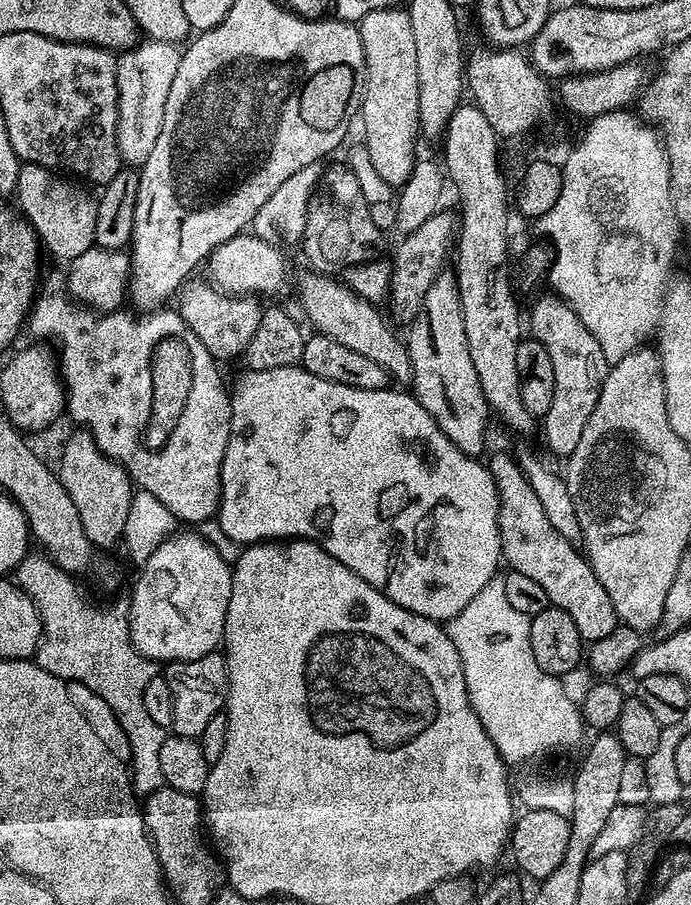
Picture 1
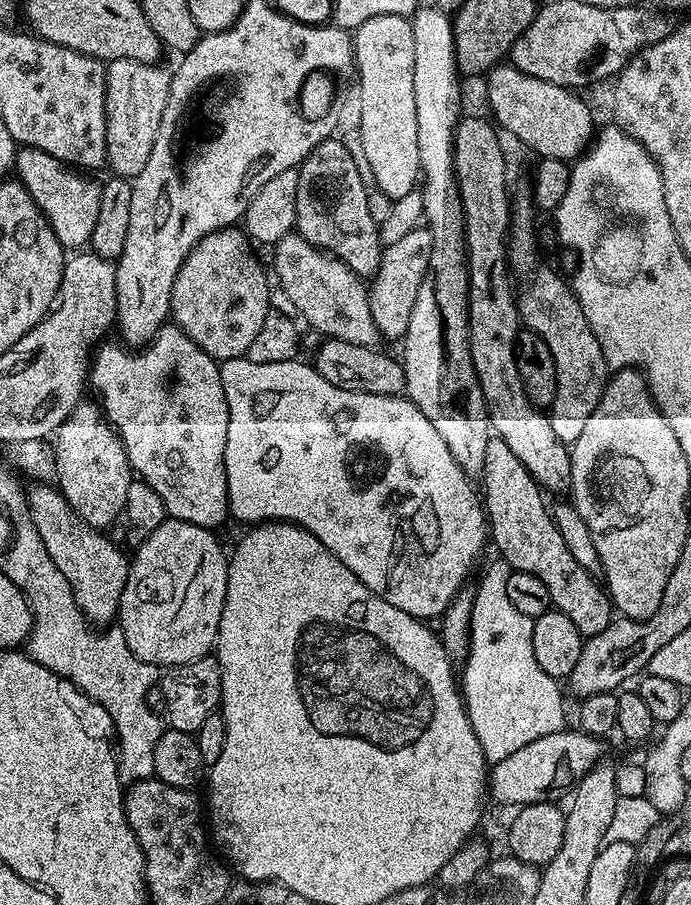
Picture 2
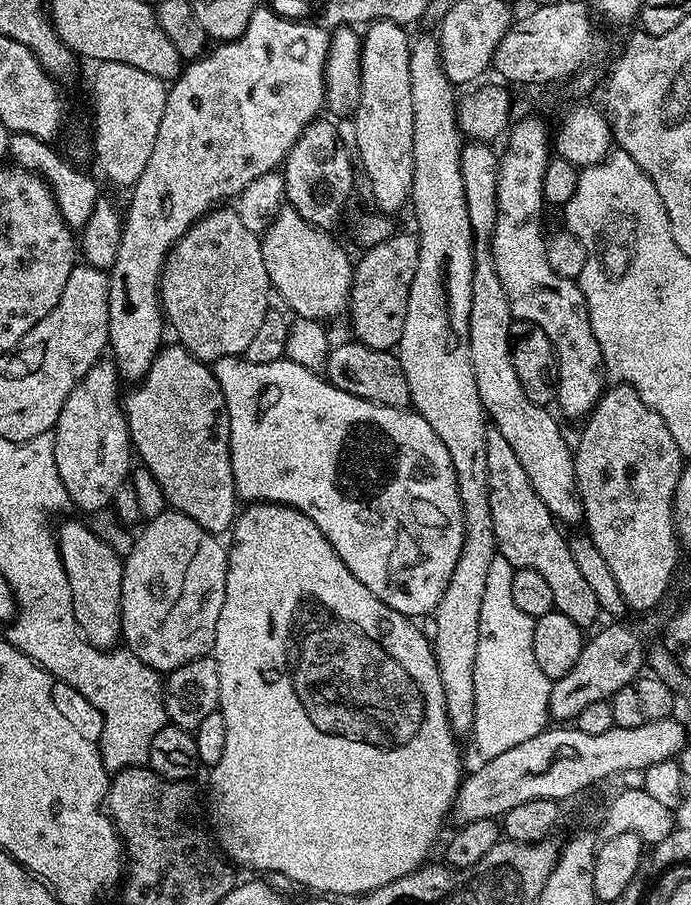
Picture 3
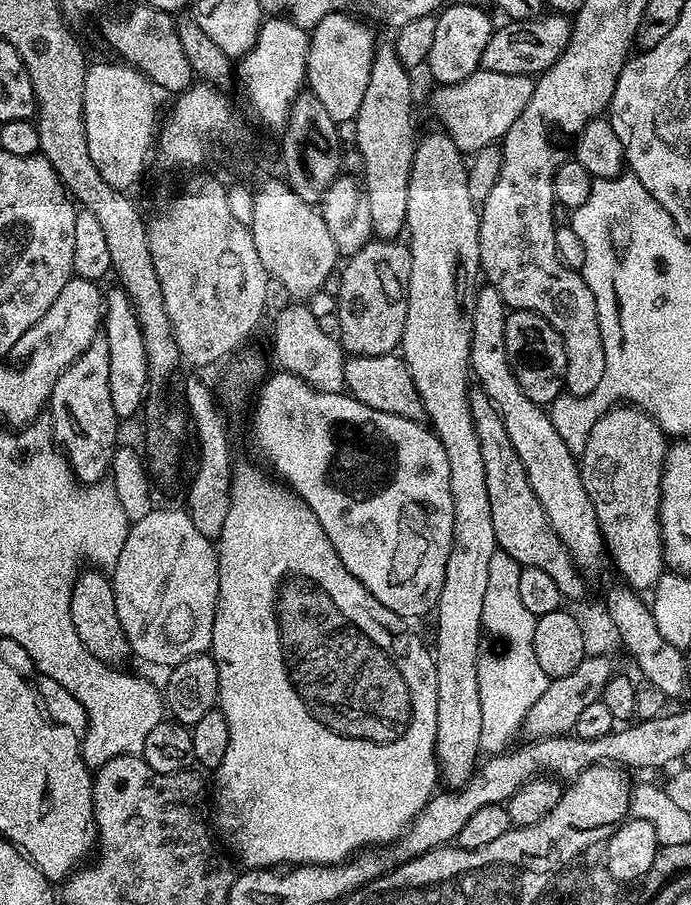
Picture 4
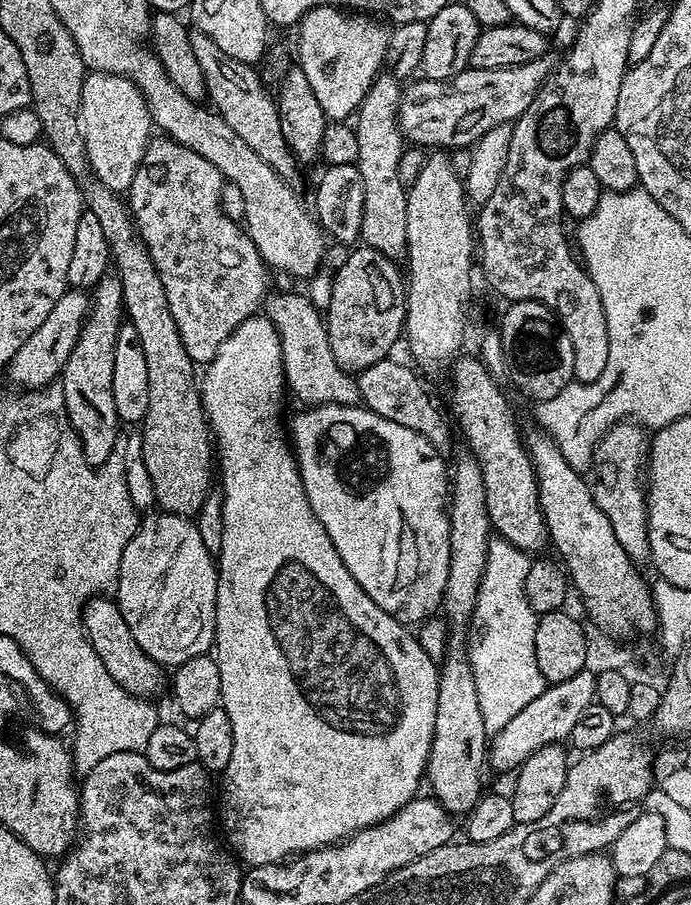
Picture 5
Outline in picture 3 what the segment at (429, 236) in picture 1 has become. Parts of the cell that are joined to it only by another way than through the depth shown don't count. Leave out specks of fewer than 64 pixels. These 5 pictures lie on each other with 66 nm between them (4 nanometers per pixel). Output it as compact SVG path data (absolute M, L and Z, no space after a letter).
M392 235L386 242L367 249L364 257L355 261L352 270L352 293L348 299L347 315L352 316L352 332L357 341L374 350L392 350L402 338L402 326L406 326L406 302L410 298L410 286L414 282L414 270L418 270L418 250L420 241L415 235Z

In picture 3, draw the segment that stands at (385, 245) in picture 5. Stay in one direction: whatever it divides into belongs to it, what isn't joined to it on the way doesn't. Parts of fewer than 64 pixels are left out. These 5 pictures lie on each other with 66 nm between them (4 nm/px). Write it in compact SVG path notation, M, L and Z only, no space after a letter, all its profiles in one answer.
M374 20L367 25L360 46L360 101L354 113L358 164L368 175L372 200L384 214L396 214L409 203L414 178L414 102L410 98L410 36L409 29L389 20Z

